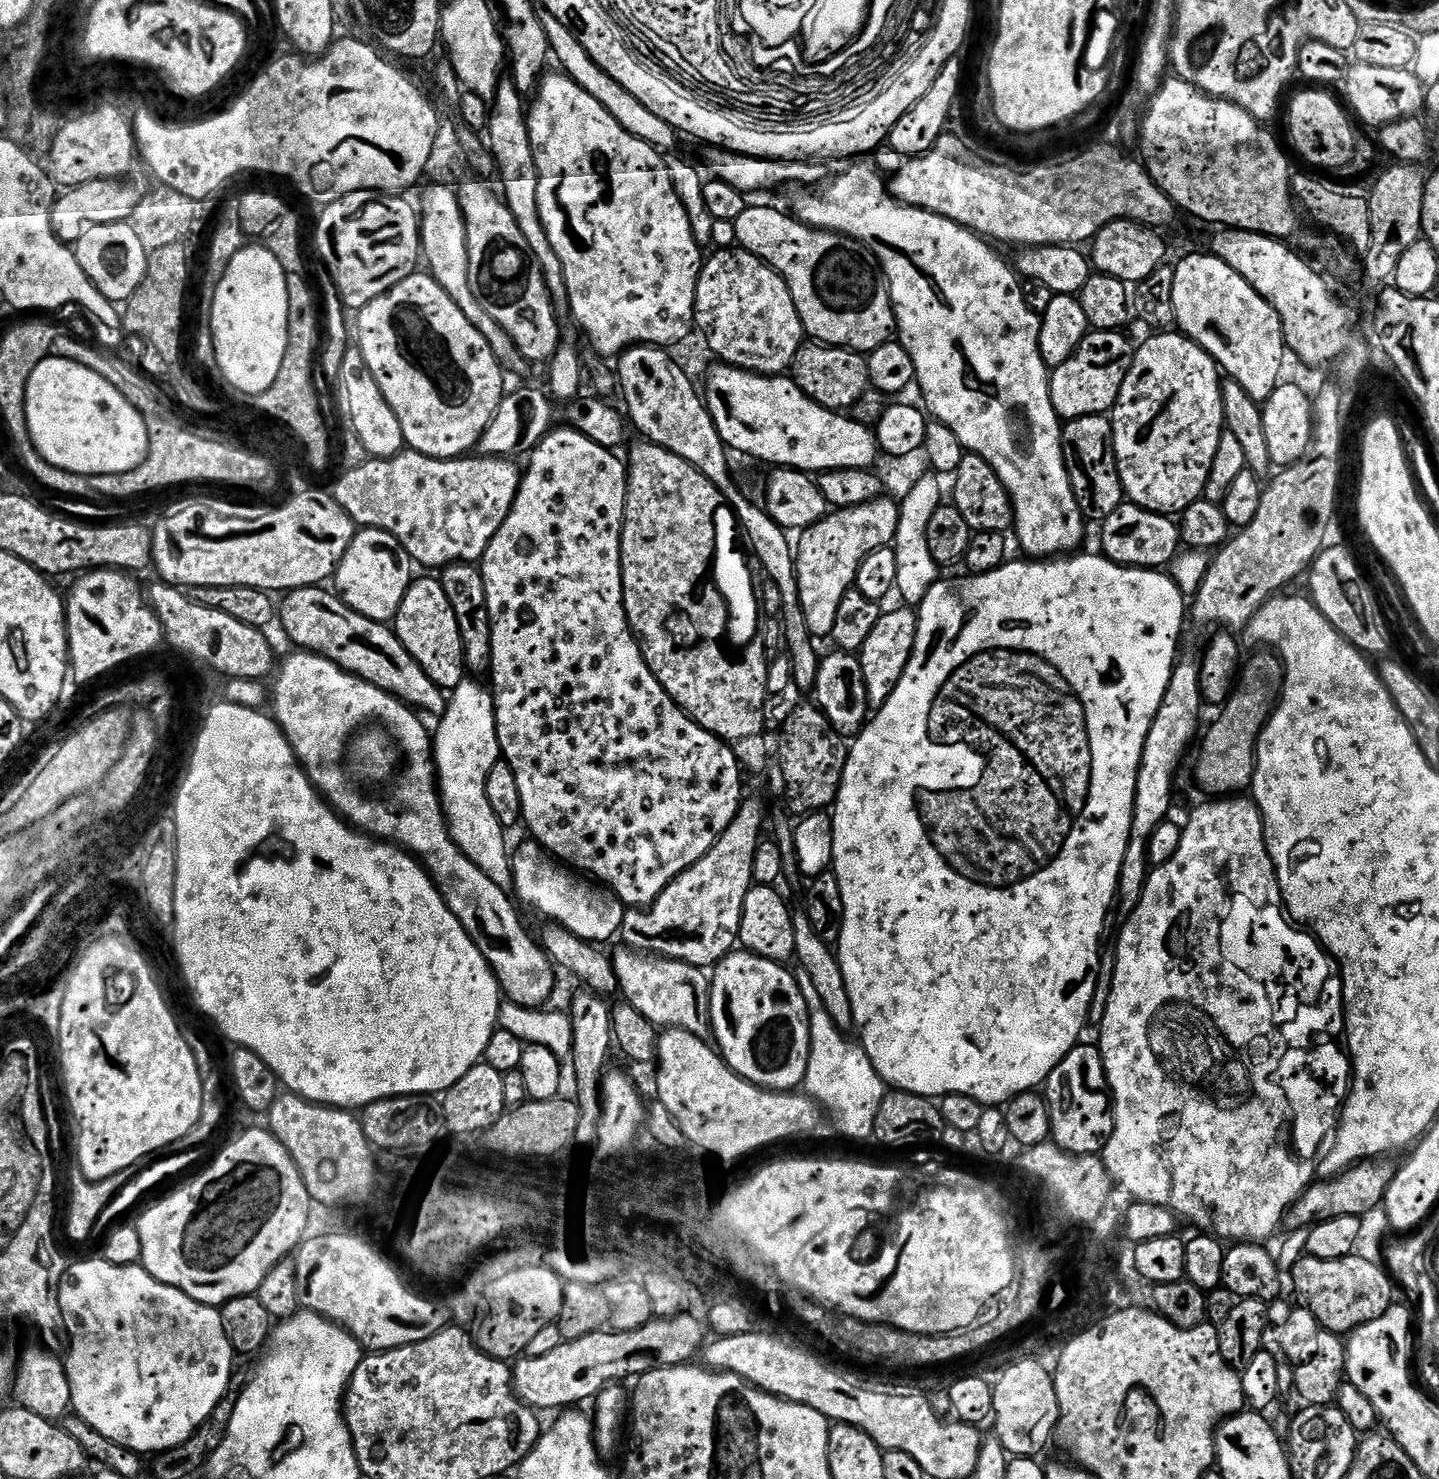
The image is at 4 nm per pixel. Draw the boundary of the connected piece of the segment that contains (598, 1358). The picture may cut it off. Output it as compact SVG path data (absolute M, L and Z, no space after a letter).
M693 1314L683 1316L672 1316L669 1318L653 1318L648 1324L640 1329L630 1330L629 1332L615 1332L613 1330L599 1330L588 1332L584 1337L577 1340L564 1340L550 1354L542 1354L542 1358L520 1358L515 1361L511 1369L512 1387L516 1397L523 1404L528 1405L533 1410L540 1408L556 1408L555 1410L568 1410L573 1406L580 1406L583 1400L591 1401L599 1396L603 1388L619 1385L620 1380L627 1376L639 1378L647 1374L650 1370L659 1368L678 1368L687 1365L697 1359L698 1353L705 1347L704 1332L706 1324Z

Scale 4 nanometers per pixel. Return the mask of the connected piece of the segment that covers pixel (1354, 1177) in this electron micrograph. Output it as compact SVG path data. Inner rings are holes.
M1377 1158L1361 1162L1348 1169L1347 1172L1335 1178L1320 1178L1301 1194L1296 1203L1288 1210L1284 1218L1283 1227L1292 1234L1300 1234L1330 1218L1346 1218L1359 1216L1368 1218L1372 1211L1379 1209L1384 1203L1384 1195L1388 1192L1392 1180L1396 1176L1397 1165L1384 1164L1383 1159Z

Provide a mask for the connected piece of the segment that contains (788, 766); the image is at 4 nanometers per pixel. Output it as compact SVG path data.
M808 702L793 710L780 740L780 772L788 787L788 804L797 812L797 817L823 812L835 805L842 774L848 765L849 747L849 741L836 731L815 703Z

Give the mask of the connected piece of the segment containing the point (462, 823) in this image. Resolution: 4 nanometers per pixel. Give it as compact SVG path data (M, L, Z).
M465 678L457 688L451 689L446 700L446 707L439 717L440 725L434 728L434 759L436 761L436 779L440 789L440 805L444 807L444 816L448 820L448 832L452 840L482 870L494 886L511 889L512 864L508 861L508 844L504 841L506 829L498 822L494 810L490 806L490 798L486 798L486 778L490 778L490 770L502 758L498 730L496 729L496 702L487 687L479 684L479 679Z

